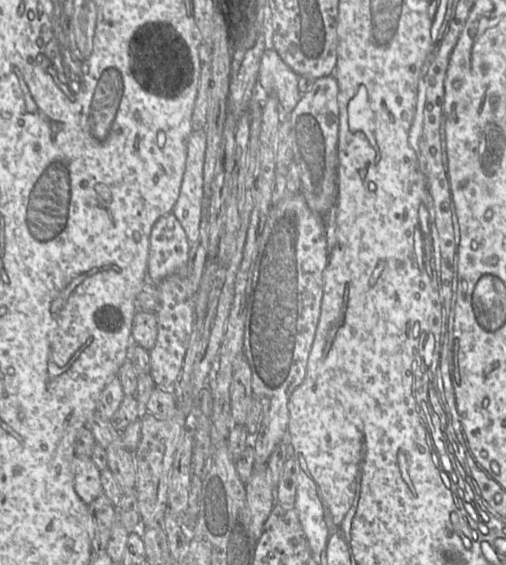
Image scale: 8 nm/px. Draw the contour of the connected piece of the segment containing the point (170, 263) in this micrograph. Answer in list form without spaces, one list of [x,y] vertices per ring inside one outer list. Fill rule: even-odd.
[[[170,212],[160,217],[150,234],[147,278],[157,284],[178,274],[183,274],[188,265],[191,243],[186,233]]]

